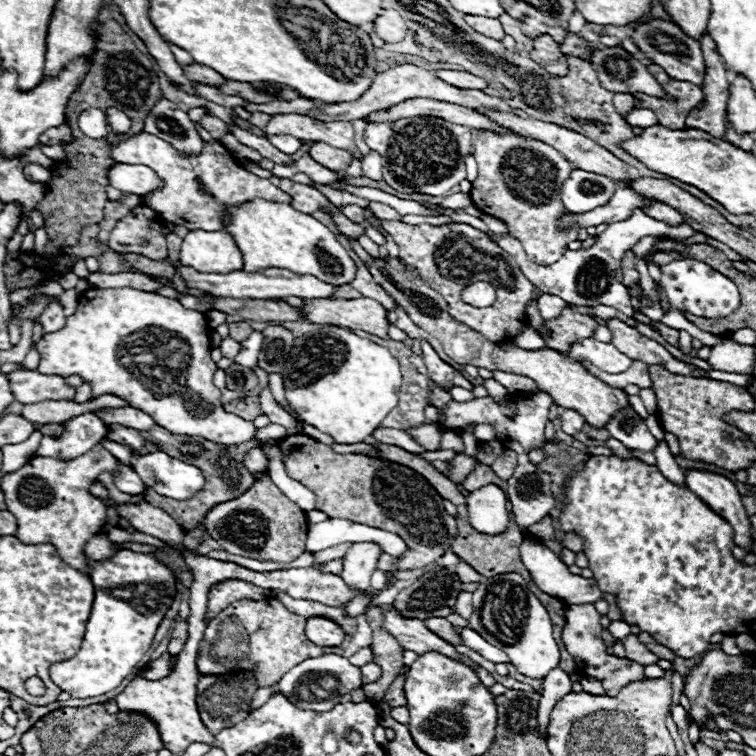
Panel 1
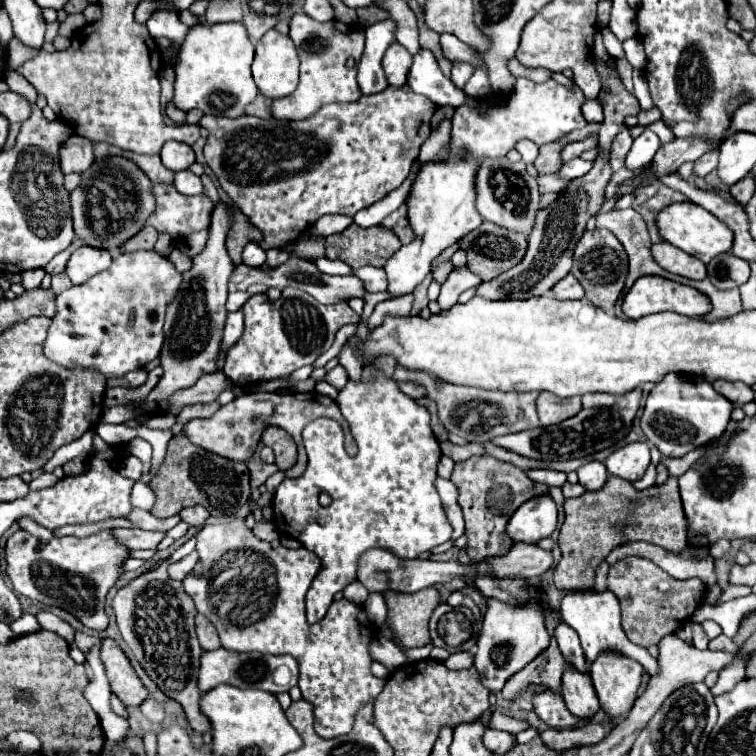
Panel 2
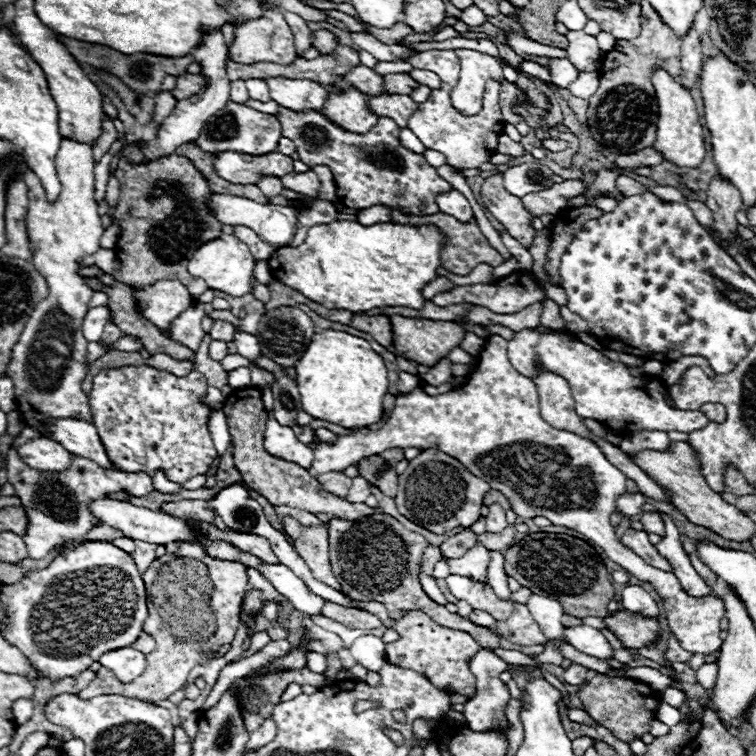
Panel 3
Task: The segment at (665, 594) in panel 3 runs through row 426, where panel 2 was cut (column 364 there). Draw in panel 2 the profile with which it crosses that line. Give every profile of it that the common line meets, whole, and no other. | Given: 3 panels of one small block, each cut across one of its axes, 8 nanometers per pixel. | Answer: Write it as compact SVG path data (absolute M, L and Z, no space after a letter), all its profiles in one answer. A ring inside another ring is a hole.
M382 372L370 382L348 380L336 404L350 424L358 454L346 454L338 422L330 418L312 420L302 430L308 468L296 480L286 478L272 500L276 530L296 538L322 560L322 568L306 594L310 624L324 618L334 596L356 580L358 558L366 550L384 548L398 558L412 560L452 536L452 526L434 488L442 452L432 434L428 410L402 394L396 382ZM320 492L332 498L330 506L320 506Z

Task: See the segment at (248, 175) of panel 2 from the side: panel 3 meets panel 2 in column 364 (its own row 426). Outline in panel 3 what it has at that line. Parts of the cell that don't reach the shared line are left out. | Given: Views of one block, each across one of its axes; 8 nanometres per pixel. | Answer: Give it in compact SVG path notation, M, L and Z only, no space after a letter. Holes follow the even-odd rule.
M152 366L104 368L94 378L88 402L110 462L126 472L140 470L148 476L164 472L170 482L180 484L204 474L216 458L208 432L212 408L200 404L206 388L206 376L196 370L188 376L174 376Z

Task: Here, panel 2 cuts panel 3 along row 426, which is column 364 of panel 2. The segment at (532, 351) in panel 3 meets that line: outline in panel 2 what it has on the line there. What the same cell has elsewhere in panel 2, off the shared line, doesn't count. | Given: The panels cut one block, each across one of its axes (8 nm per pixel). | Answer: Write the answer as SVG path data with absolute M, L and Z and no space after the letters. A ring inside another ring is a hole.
M232 520L232 522L226 522L226 524L212 524L212 526L206 524L206 526L196 534L196 552L200 554L200 560L204 562L204 574L202 574L202 578L186 576L186 578L182 580L182 586L184 586L186 594L194 600L194 606L196 606L198 614L204 614L204 616L216 626L222 646L228 648L228 650L232 650L232 652L262 652L262 654L274 654L274 656L278 656L278 654L290 654L292 658L296 658L296 662L298 662L298 672L300 672L300 676L298 676L298 686L300 686L300 690L302 690L302 698L314 704L314 716L316 716L314 728L316 728L316 734L322 736L322 738L336 738L336 736L348 734L348 732L352 730L354 716L356 716L356 712L360 710L360 706L364 706L370 698L376 698L376 696L380 694L380 690L384 688L384 682L386 682L386 678L376 678L376 676L370 674L370 664L372 664L372 660L370 660L370 654L368 654L368 642L370 642L372 636L376 634L376 628L372 628L372 622L368 620L364 608L358 606L358 604L352 604L352 602L348 602L348 600L340 600L340 602L334 602L334 604L330 606L330 610L326 612L326 616L324 616L320 622L308 624L308 620L306 620L306 608L304 608L304 598L306 598L306 592L308 592L308 588L310 588L314 576L316 576L318 570L320 570L320 560L318 560L318 556L312 554L312 552L308 552L306 548L298 548L298 550L288 550L288 548L284 548L284 546L272 548L268 542L258 540L258 538L252 534L252 530L246 528L246 520Z

